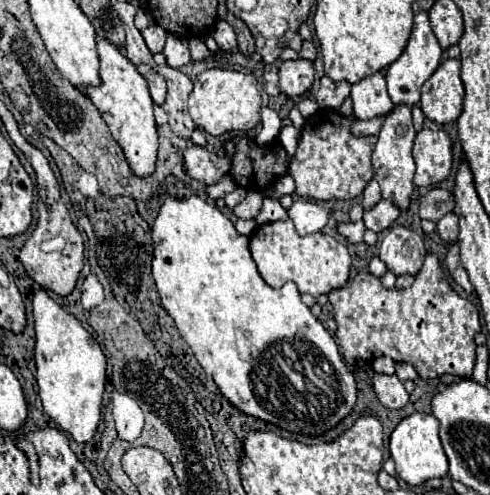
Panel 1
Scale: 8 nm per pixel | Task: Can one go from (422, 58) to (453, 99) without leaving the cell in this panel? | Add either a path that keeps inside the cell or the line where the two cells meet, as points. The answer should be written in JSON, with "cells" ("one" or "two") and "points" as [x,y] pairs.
{"cells":"two","points":[[418,105],[423,83],[433,75],[435,69],[439,67],[443,57],[445,57]]}

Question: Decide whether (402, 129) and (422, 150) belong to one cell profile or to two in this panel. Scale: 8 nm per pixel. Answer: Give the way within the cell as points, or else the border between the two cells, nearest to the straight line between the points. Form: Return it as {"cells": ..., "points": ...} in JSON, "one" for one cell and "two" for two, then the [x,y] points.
{"cells":"two","points":[[414,186],[413,179],[415,176],[416,165],[413,159],[412,148],[414,145],[416,132]]}

